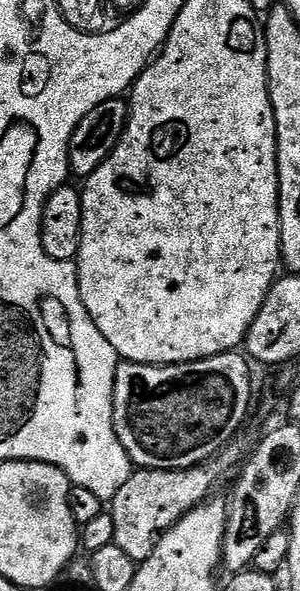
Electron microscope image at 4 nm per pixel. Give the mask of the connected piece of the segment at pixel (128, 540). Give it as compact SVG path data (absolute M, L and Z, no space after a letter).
M201 464L193 465L191 469L139 468L131 472L128 483L116 491L113 501L108 505L112 523L115 524L113 544L126 552L128 559L136 563L146 561L162 534L215 492L214 480L218 473L206 468L210 467Z

